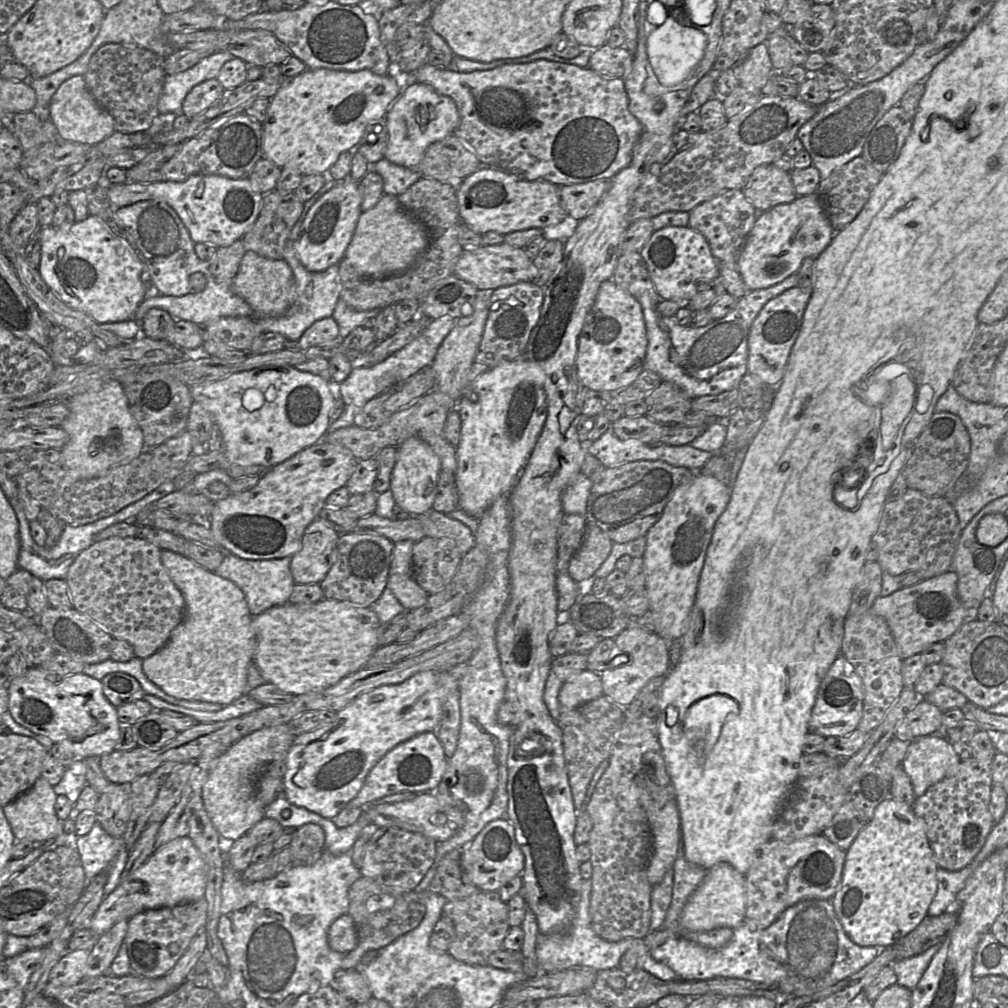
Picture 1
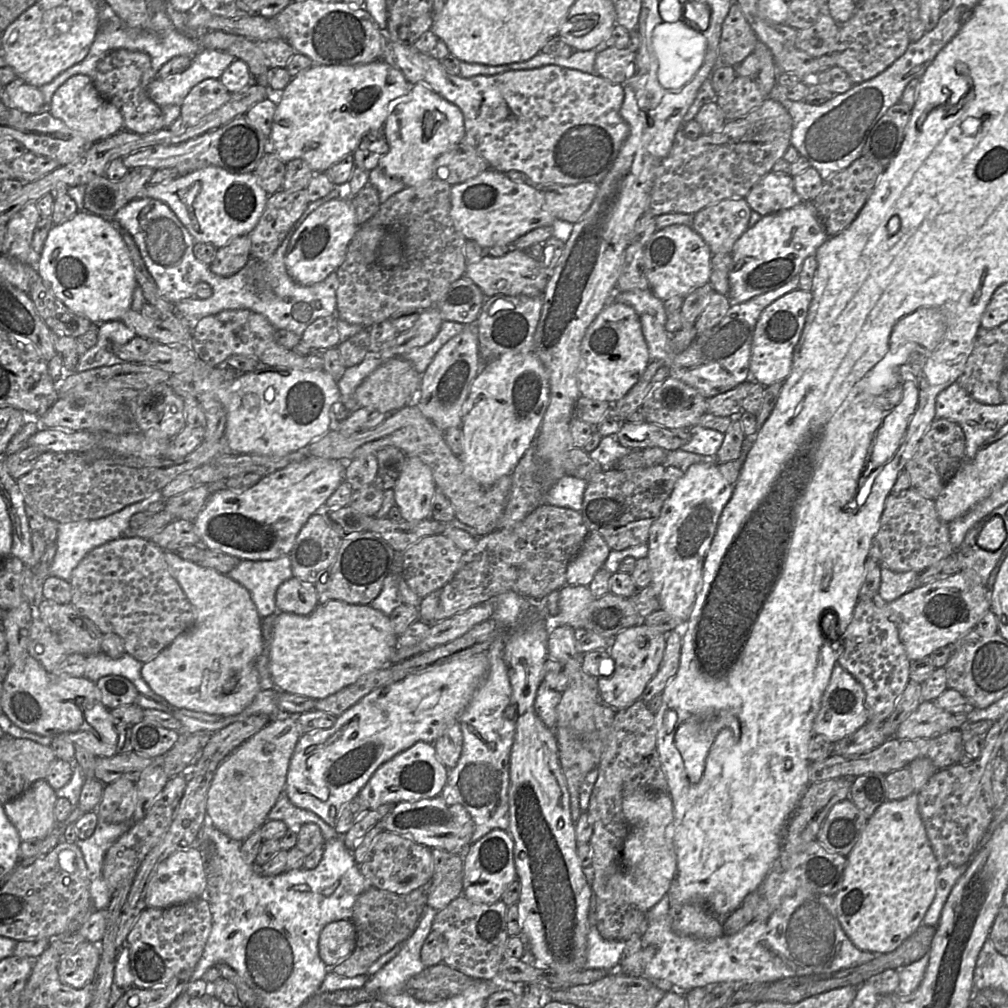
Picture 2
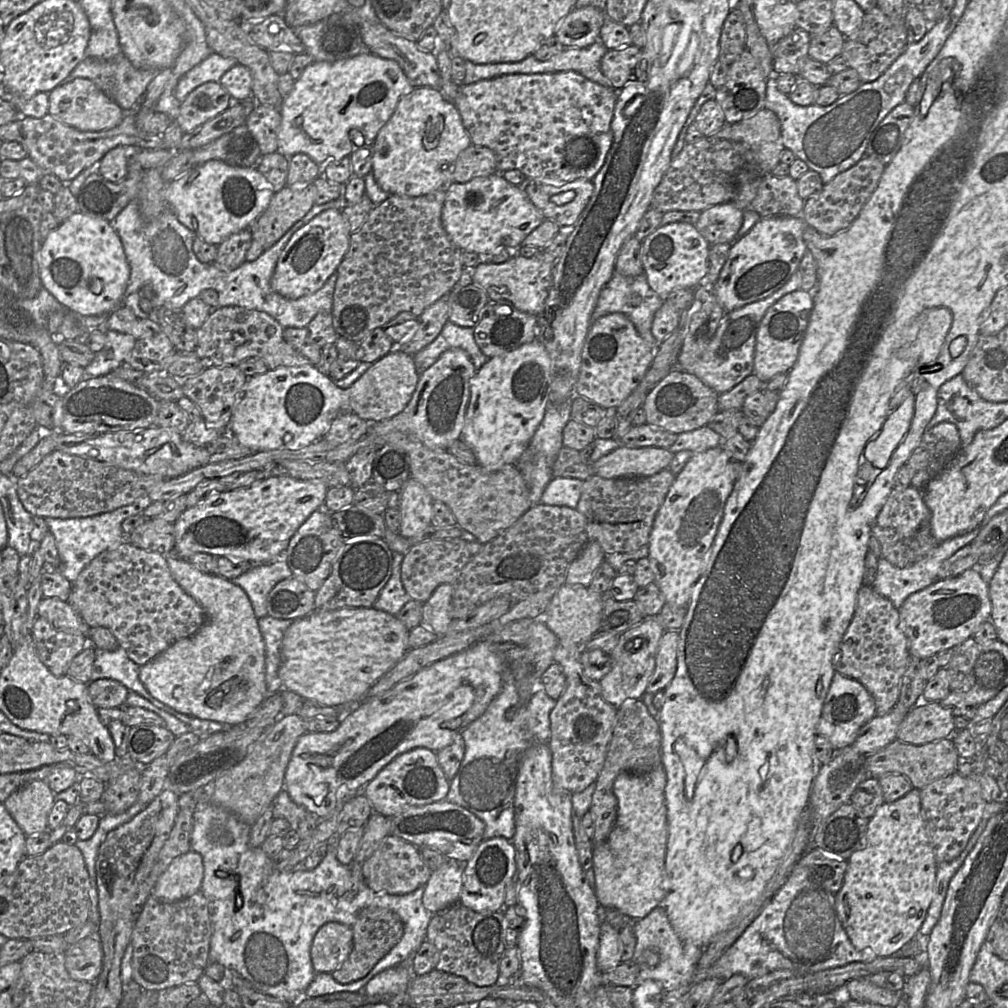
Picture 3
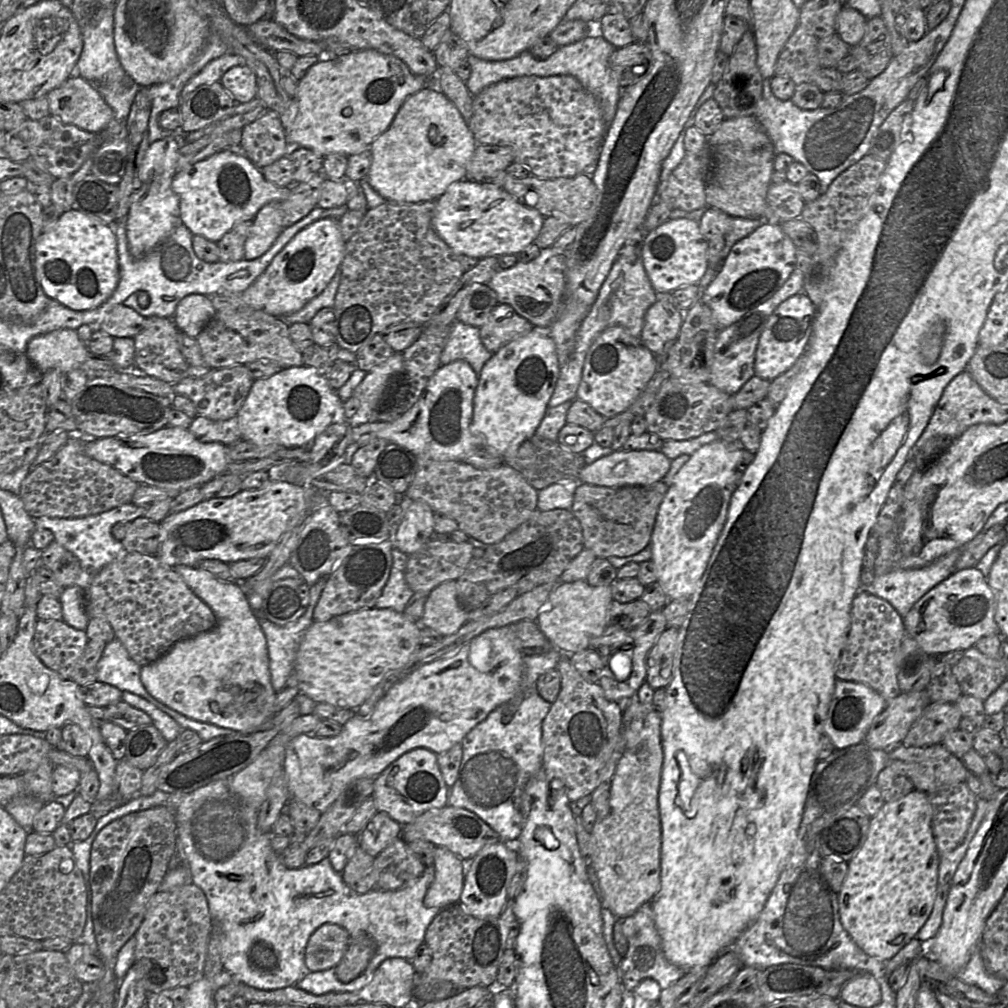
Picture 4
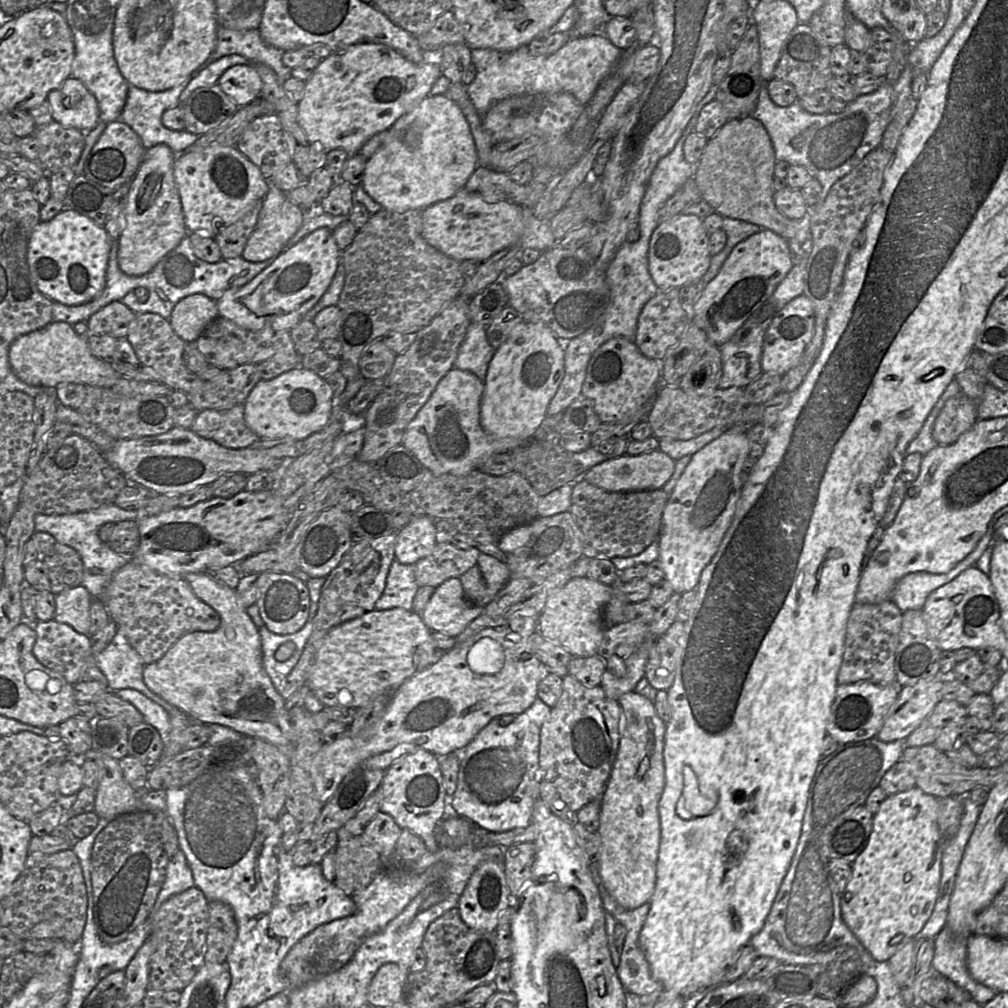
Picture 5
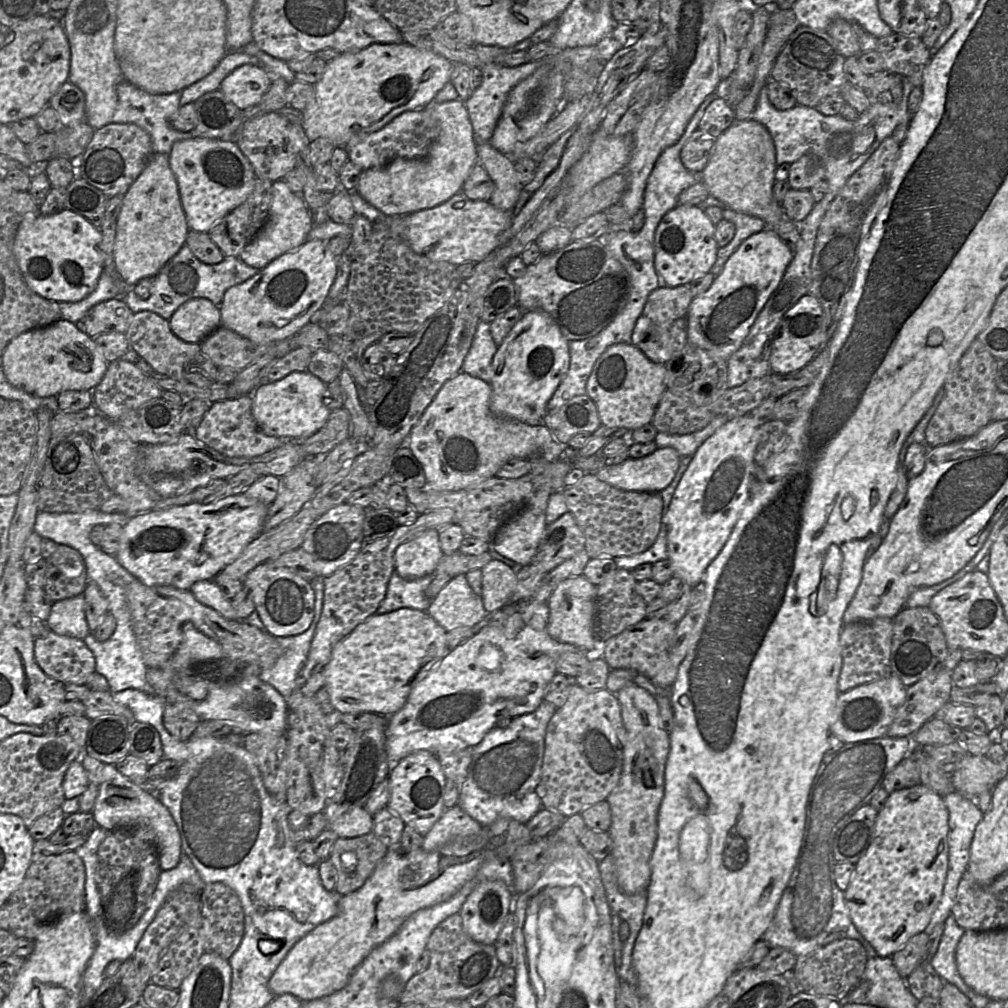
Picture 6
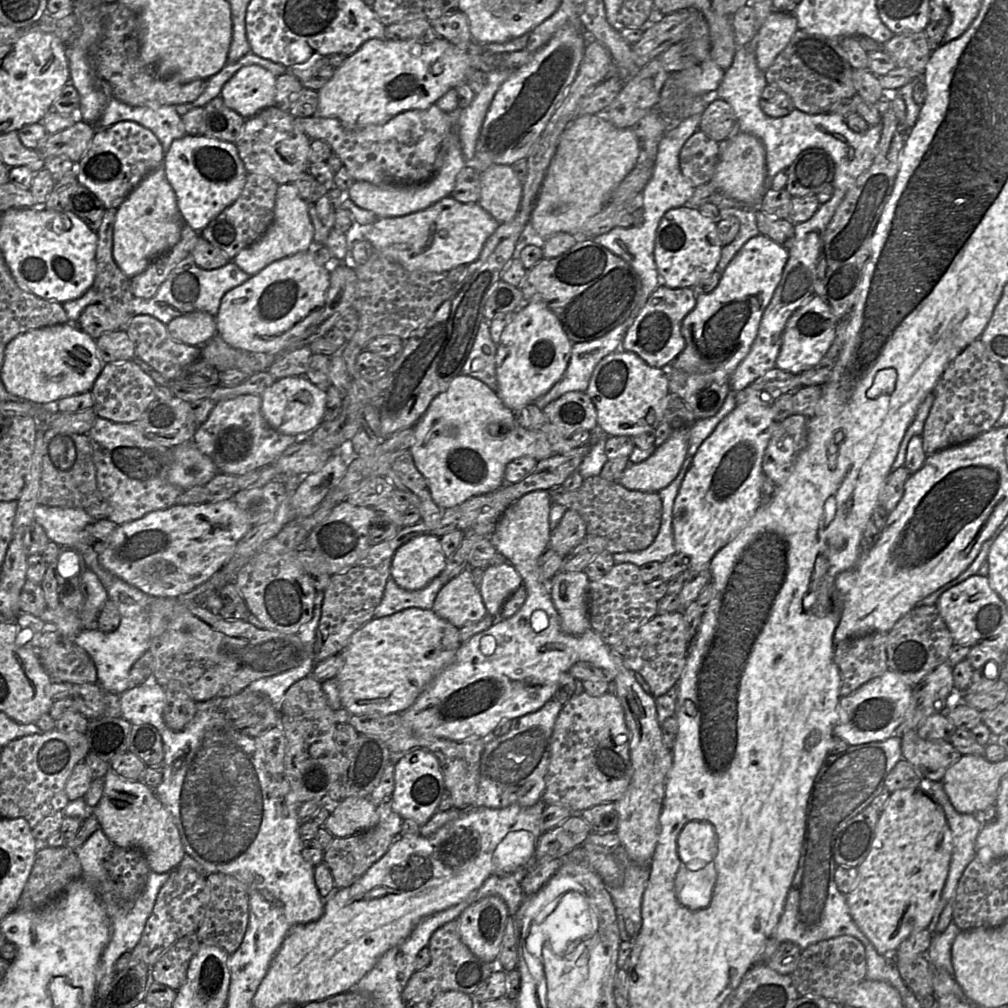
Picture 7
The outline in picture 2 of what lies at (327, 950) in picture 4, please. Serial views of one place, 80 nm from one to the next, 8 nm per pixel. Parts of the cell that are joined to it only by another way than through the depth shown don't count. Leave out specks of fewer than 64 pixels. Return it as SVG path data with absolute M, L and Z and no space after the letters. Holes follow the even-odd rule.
M351 920L331 922L322 929L319 936L319 956L329 969L350 956L355 946L356 929Z

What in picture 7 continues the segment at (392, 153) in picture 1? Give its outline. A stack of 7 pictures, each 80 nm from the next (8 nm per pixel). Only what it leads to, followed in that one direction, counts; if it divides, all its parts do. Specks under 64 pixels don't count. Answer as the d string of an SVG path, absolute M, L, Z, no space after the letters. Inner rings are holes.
M457 113L453 115L455 127L443 142L439 164L425 182L407 186L376 186L366 181L355 181L349 189L350 199L359 207L370 210L378 218L407 215L428 208L442 198L450 196L454 189L458 173L466 166L459 135L457 132Z

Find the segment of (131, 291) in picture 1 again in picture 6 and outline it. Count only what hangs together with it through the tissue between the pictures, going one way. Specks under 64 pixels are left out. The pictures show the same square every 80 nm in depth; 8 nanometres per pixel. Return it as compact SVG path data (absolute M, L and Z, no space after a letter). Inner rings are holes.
M64 209L54 215L27 214L19 224L13 252L27 286L58 302L77 302L96 287L103 271L102 233L83 216Z

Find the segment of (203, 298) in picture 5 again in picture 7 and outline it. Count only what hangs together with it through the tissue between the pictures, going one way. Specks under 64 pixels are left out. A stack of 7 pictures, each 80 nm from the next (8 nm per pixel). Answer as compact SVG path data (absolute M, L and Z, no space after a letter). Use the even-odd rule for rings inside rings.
M205 311L175 317L166 326L174 340L187 345L204 345L217 334L216 317Z

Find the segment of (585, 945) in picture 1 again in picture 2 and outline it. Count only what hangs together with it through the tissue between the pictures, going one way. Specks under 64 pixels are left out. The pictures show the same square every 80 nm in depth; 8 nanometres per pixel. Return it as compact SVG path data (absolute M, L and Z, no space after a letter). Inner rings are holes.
M593 891L588 921L586 967L608 971L616 970L621 960L625 941L606 940L598 932L596 926L596 896Z

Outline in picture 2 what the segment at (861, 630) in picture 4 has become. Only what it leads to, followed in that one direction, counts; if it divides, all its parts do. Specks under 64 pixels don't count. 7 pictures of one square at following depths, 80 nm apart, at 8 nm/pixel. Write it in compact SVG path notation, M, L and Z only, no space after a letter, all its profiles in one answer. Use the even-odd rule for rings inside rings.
M858 600L851 622L837 641L837 664L862 685L868 722L883 724L894 711L910 681L910 660L900 640L898 628L890 618L890 610L877 606L873 600Z

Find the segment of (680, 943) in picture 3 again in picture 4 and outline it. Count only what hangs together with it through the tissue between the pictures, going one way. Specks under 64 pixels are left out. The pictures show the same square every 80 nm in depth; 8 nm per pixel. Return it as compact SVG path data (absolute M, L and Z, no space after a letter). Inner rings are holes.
M651 902L643 904L631 916L618 920L621 922L628 941L627 953L623 956L617 968L623 989L634 991L644 981L652 980L657 982L662 990L665 990L686 974L686 970L669 962L664 955L661 938L654 922Z

